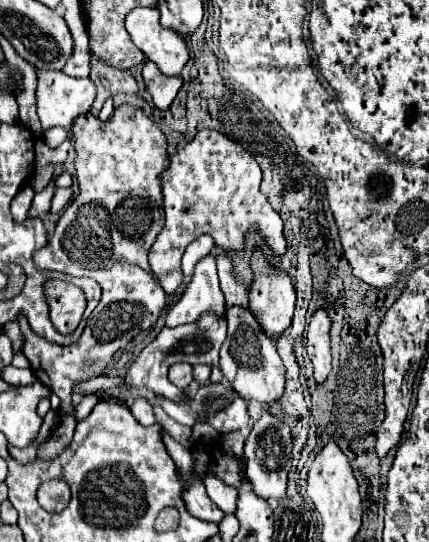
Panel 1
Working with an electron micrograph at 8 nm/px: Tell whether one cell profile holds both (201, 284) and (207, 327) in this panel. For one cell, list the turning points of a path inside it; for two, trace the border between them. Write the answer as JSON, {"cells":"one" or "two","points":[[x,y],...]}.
{"cells":"two","points":[[166,327],[175,328],[183,325],[194,325],[200,321],[200,318],[209,313],[214,313],[218,318],[225,320]]}

